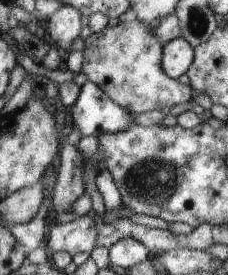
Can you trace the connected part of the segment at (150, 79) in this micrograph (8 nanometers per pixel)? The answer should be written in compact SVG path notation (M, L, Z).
M125 17L119 25L108 26L98 33L93 32L84 41L82 74L125 110L133 114L155 109L168 113L189 105L193 100L190 86L182 85L177 79L165 74L165 44L152 33L147 23L135 17Z

